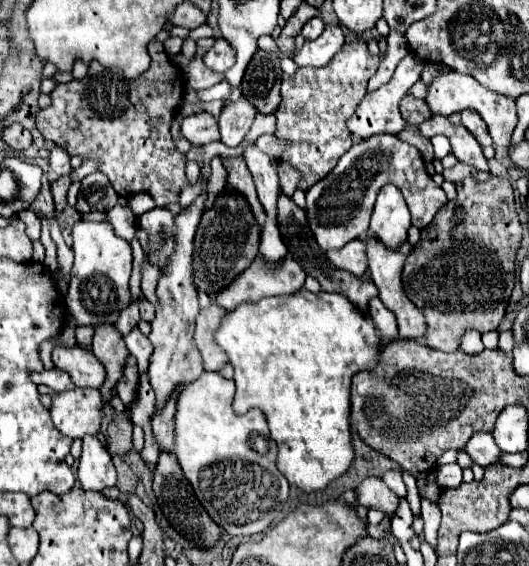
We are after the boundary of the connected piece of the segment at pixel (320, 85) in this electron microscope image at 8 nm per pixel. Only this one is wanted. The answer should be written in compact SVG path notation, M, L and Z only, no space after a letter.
M364 41L344 43L344 47L324 67L300 67L296 75L282 79L282 105L276 111L276 137L290 141L282 161L300 171L298 189L306 191L324 179L338 159L352 147L346 119L356 111L366 93L368 79L378 69L378 57L368 53Z

